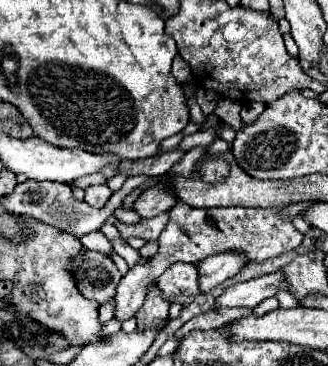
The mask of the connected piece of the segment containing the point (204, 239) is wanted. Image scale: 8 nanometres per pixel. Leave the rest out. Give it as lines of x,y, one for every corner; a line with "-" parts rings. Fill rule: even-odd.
177,203
169,211
169,223
159,237
159,251
141,265
129,269
129,273
117,285
117,307
115,317
125,321
131,319
137,309
141,309
143,299
151,281
159,279
161,273
173,263
197,263
209,255
223,251
241,251
251,261
263,261
277,257
301,245
303,235
293,227
291,217
281,217
283,207
279,209
255,209
255,207
211,207
211,209
193,209
185,203

